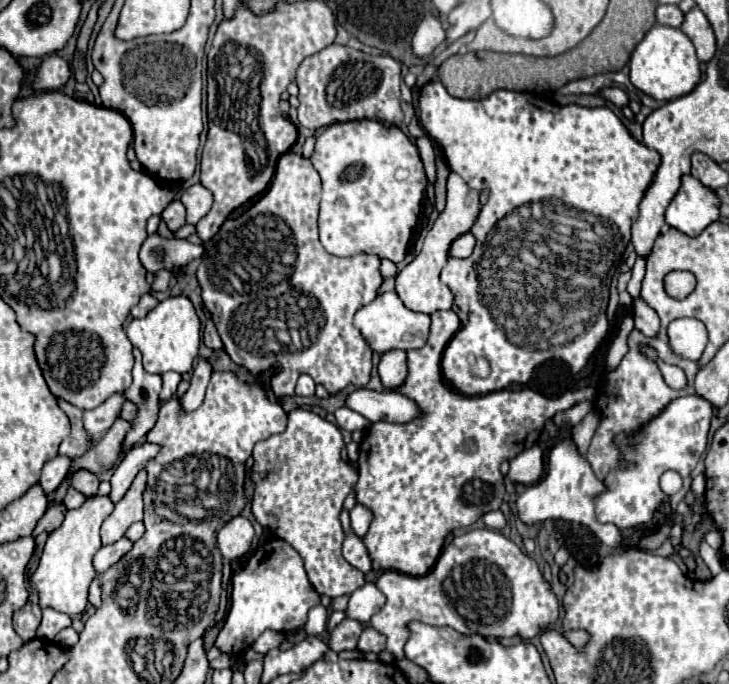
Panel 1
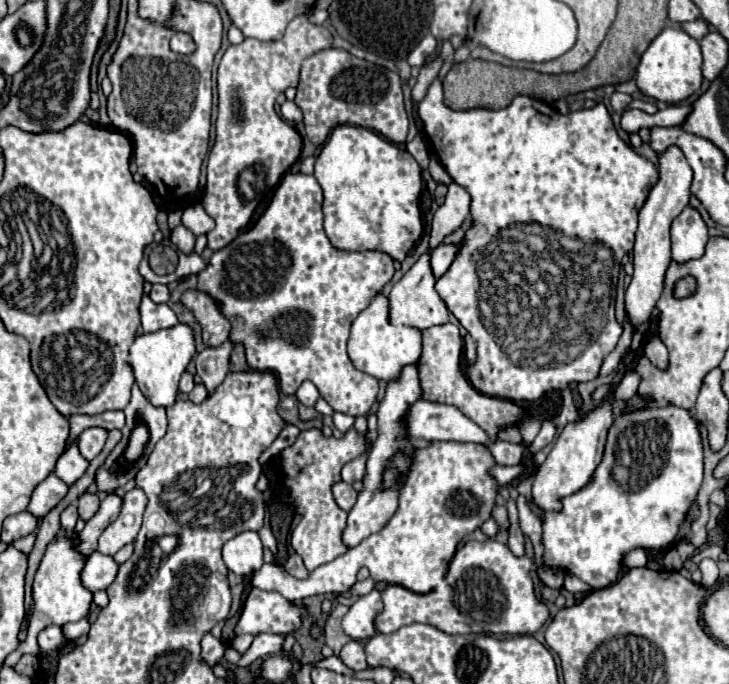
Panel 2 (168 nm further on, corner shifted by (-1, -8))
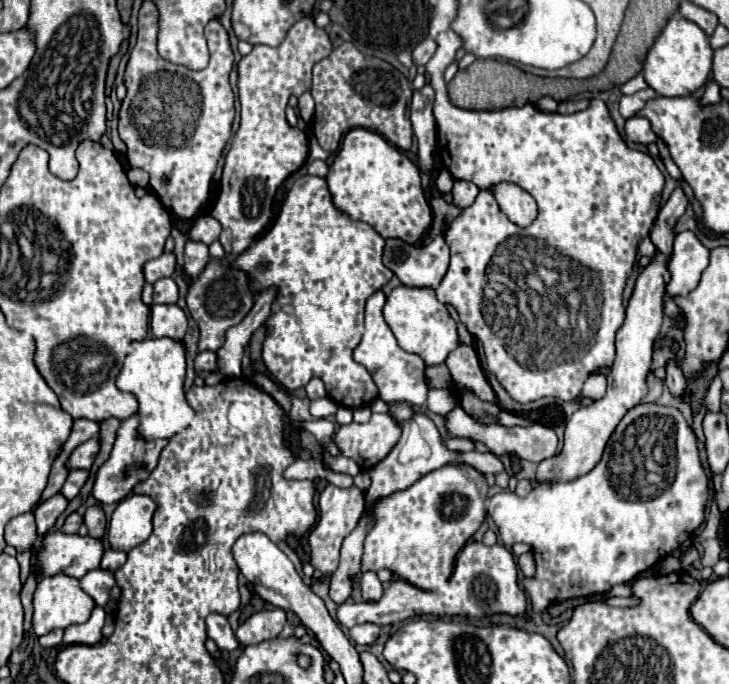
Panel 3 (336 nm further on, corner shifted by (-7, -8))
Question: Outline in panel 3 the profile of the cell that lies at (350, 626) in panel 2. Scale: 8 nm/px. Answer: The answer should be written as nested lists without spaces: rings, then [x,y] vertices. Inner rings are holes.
[[[358,624],[350,628],[350,638],[356,644],[374,644],[380,634],[380,626],[376,624]]]

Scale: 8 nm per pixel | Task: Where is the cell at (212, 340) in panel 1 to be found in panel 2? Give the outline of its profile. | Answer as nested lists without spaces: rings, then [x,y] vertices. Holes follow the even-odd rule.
[[[186,290],[182,304],[192,310],[202,328],[202,342],[206,346],[220,346],[230,336],[230,322],[220,312],[220,304],[202,290]]]

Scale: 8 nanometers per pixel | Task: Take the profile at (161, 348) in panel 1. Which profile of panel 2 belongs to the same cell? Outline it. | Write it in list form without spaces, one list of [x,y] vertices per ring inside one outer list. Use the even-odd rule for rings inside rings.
[[[176,324],[176,326],[166,328],[166,330],[158,330],[158,332],[152,332],[152,334],[142,334],[132,342],[128,364],[134,372],[138,388],[144,392],[144,396],[148,398],[148,402],[152,406],[168,408],[176,402],[180,376],[186,370],[188,362],[192,360],[194,352],[196,352],[194,332],[186,324]]]

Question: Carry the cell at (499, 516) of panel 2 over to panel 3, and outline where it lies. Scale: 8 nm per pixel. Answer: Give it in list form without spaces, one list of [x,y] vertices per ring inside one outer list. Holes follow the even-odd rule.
[[[638,404],[620,420],[606,444],[602,460],[586,476],[572,482],[538,484],[526,498],[504,490],[492,496],[486,508],[506,546],[516,542],[532,546],[536,578],[524,578],[522,586],[530,598],[532,610],[544,612],[552,600],[560,602],[574,596],[604,594],[614,584],[632,582],[636,574],[648,570],[654,562],[678,548],[704,522],[706,500],[708,478],[700,464],[696,436],[682,412],[660,404]]]

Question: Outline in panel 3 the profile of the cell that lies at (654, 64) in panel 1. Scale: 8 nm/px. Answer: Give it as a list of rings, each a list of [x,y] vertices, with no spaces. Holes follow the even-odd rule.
[[[676,16],[668,20],[666,28],[650,48],[642,76],[658,96],[672,98],[696,94],[708,82],[710,70],[712,70],[712,48],[708,44],[708,36],[694,22]]]

